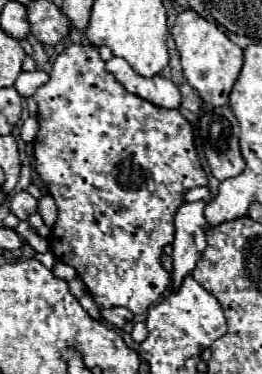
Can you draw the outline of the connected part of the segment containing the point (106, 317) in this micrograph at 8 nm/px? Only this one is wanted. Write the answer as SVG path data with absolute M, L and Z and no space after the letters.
M125 307L101 309L99 313L101 313L101 319L103 319L107 325L117 327L117 329L121 329L121 327L123 327L127 321L131 321L131 319L133 319L133 313L131 313L129 309L125 309Z

